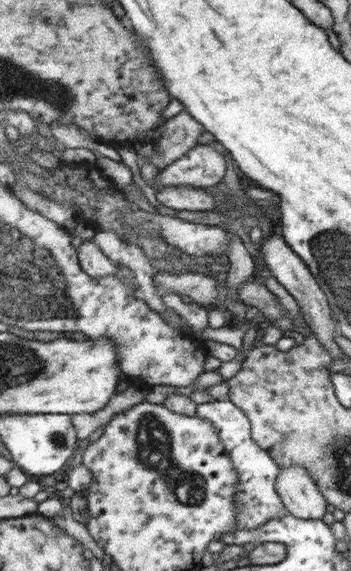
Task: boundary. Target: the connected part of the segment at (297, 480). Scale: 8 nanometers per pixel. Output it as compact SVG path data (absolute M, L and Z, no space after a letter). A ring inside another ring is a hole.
M301 466L280 467L275 480L276 494L288 515L303 520L321 520L327 503L308 473Z

